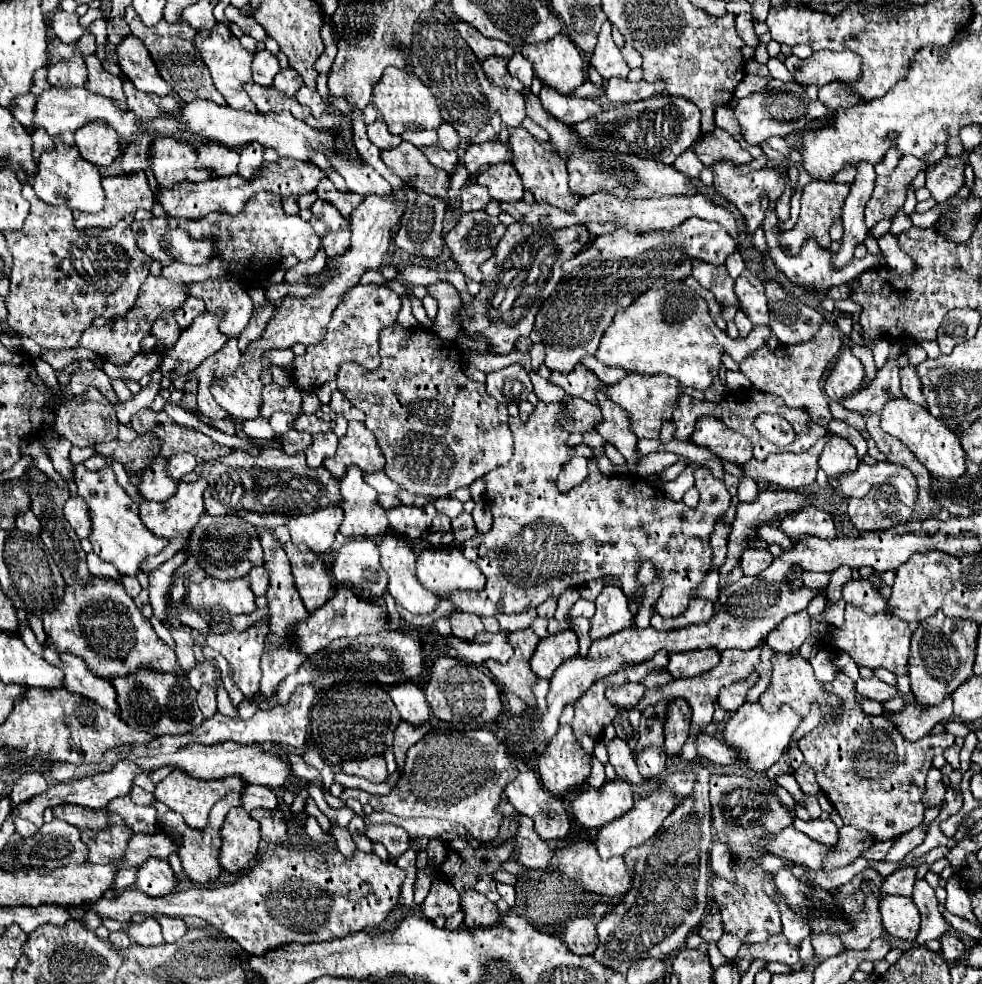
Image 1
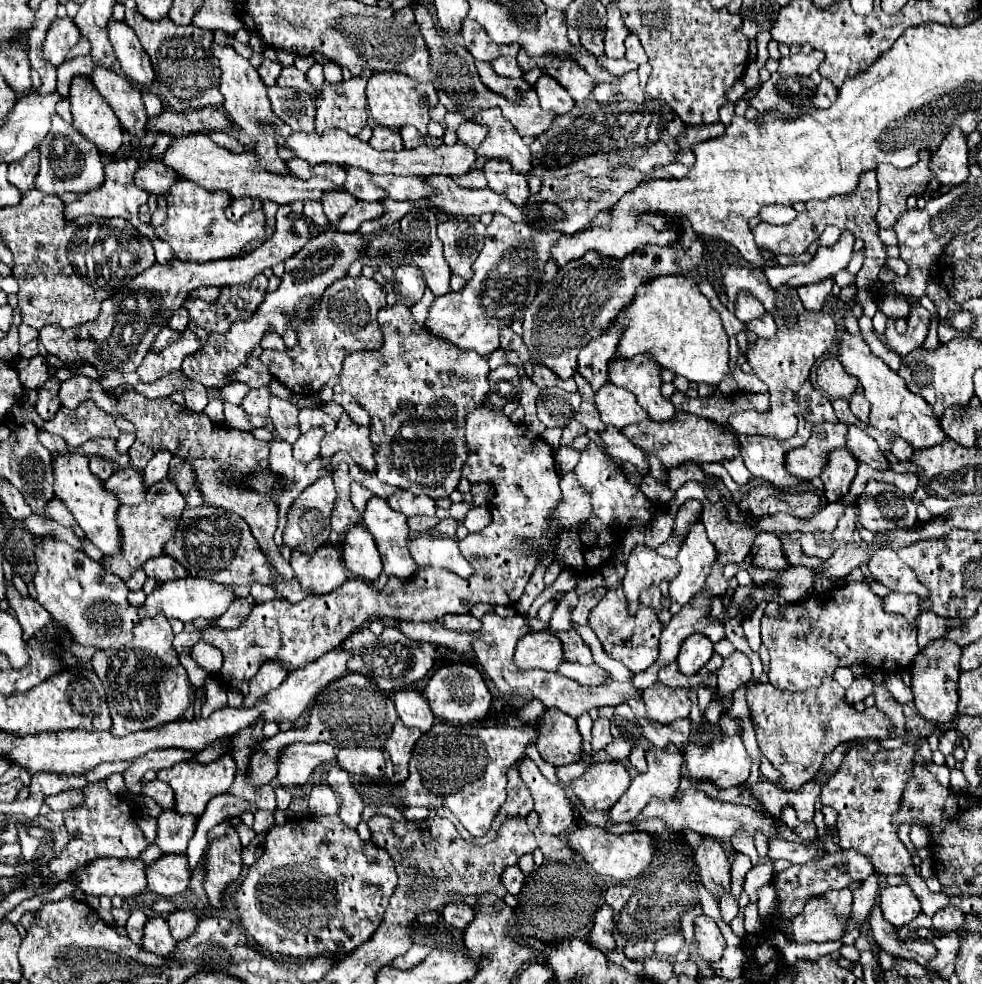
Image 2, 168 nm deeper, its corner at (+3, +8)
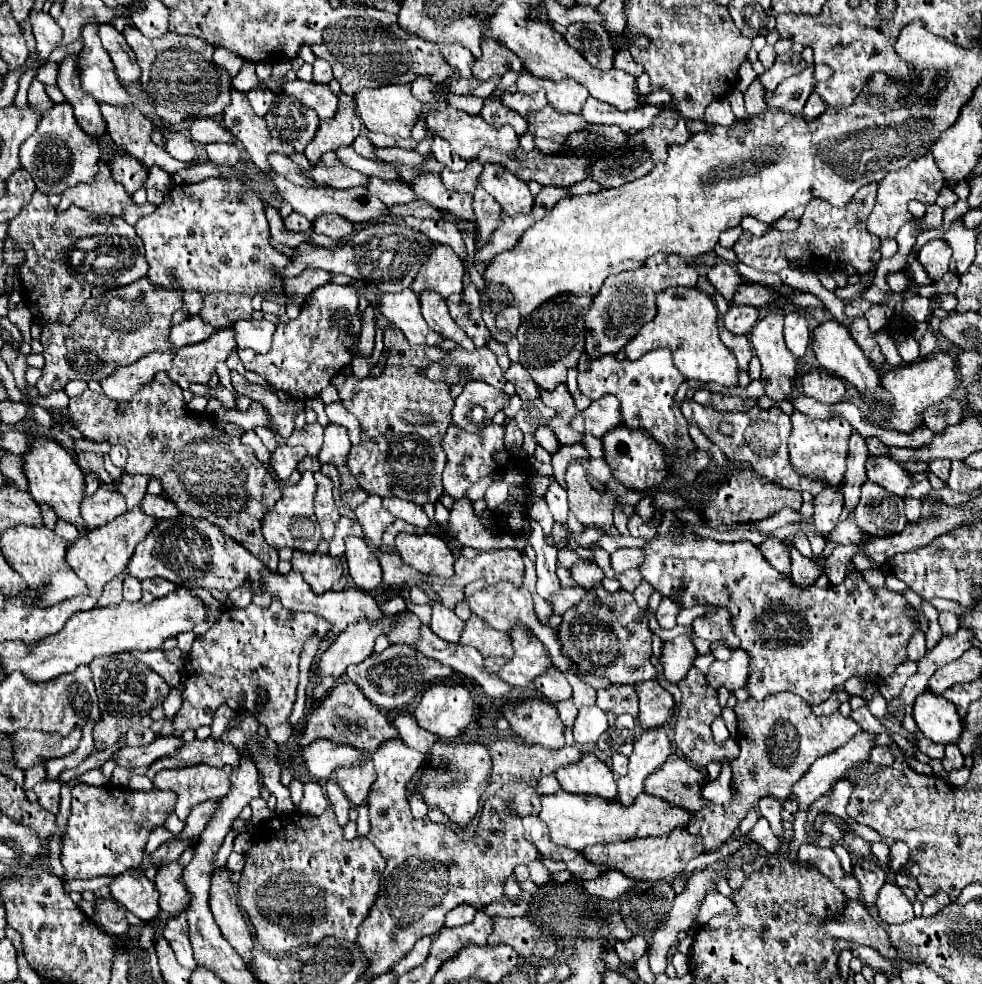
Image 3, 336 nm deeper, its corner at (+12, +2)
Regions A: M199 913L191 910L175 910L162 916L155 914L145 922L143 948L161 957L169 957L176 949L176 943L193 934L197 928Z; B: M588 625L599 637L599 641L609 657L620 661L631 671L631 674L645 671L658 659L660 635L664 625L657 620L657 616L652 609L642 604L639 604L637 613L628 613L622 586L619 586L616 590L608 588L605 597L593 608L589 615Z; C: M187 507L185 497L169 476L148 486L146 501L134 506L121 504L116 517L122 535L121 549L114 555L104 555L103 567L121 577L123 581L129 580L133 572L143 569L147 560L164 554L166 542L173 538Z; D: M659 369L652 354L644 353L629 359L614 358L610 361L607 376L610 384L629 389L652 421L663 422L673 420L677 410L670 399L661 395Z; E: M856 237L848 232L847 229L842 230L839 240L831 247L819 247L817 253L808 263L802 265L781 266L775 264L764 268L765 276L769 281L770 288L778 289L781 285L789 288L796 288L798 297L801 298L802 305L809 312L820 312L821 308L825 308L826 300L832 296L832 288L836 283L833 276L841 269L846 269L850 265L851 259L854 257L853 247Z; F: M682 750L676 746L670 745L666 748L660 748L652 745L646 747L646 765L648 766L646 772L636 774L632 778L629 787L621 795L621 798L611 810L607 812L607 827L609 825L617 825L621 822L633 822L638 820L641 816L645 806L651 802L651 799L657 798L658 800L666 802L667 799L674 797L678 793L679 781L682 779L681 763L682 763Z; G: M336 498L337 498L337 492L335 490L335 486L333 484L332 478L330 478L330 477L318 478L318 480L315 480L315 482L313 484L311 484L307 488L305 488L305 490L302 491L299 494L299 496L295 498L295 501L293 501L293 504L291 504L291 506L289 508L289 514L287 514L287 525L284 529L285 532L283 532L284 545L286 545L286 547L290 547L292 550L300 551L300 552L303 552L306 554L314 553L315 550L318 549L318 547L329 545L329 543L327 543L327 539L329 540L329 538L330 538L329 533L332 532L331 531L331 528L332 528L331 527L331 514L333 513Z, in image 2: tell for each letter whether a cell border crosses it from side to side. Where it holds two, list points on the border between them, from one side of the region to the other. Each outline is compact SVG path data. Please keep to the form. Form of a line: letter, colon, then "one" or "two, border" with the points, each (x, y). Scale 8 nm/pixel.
A: two, border (165, 915), (170, 935), (177, 942)
B: one
C: one
D: one
E: two, border (832, 276), (827, 276), (808, 284), (799, 284), (796, 288)
F: one
G: one

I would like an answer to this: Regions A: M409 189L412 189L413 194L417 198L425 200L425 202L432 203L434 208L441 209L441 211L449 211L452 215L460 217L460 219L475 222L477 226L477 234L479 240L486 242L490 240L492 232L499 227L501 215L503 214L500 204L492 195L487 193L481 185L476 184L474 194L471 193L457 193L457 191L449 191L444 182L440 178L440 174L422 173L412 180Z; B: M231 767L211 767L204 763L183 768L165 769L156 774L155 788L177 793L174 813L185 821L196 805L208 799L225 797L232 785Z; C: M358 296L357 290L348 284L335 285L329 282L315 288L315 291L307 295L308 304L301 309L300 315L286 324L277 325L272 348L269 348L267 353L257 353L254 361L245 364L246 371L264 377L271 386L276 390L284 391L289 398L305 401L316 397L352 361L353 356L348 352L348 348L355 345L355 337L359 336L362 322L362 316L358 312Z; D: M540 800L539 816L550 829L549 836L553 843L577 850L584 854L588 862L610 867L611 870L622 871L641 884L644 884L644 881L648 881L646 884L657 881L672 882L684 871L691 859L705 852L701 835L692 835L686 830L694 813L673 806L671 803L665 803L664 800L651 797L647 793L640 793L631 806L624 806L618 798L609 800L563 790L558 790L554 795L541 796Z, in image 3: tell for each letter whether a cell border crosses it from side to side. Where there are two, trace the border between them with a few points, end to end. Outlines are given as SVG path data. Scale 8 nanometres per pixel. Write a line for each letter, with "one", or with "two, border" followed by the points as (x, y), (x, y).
A: two, border (473, 194), (472, 209), (475, 221)
B: one
C: one
D: two, border (685, 829), (675, 828), (662, 835), (643, 836), (588, 845), (580, 851)

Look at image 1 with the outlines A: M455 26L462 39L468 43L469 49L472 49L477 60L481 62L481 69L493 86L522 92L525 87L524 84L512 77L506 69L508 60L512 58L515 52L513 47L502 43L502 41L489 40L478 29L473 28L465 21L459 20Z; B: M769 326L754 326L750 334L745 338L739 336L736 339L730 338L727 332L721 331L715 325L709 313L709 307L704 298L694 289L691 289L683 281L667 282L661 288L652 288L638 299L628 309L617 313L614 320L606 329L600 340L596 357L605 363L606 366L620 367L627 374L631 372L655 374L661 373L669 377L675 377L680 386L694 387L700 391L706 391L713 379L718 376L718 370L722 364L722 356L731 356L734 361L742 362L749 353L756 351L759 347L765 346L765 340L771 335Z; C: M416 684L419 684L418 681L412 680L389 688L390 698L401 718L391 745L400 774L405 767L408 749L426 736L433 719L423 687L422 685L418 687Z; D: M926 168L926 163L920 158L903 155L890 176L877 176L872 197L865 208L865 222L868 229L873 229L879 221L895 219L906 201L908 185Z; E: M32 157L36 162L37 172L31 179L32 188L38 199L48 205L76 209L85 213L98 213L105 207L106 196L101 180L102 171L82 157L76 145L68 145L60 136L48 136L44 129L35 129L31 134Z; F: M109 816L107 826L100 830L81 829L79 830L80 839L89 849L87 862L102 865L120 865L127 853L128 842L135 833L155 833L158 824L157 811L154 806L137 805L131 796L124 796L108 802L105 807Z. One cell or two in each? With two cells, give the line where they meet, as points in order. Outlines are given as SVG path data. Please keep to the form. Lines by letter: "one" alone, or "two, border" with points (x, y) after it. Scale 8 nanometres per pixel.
A: two, border (507, 60), (492, 55), (480, 61)
B: one
C: two, border (401, 720), (416, 725), (430, 721)
D: one
E: two, border (53, 138), (51, 149), (47, 150), (40, 157), (38, 166)
F: two, border (109, 814), (115, 813), (119, 815), (134, 833)

